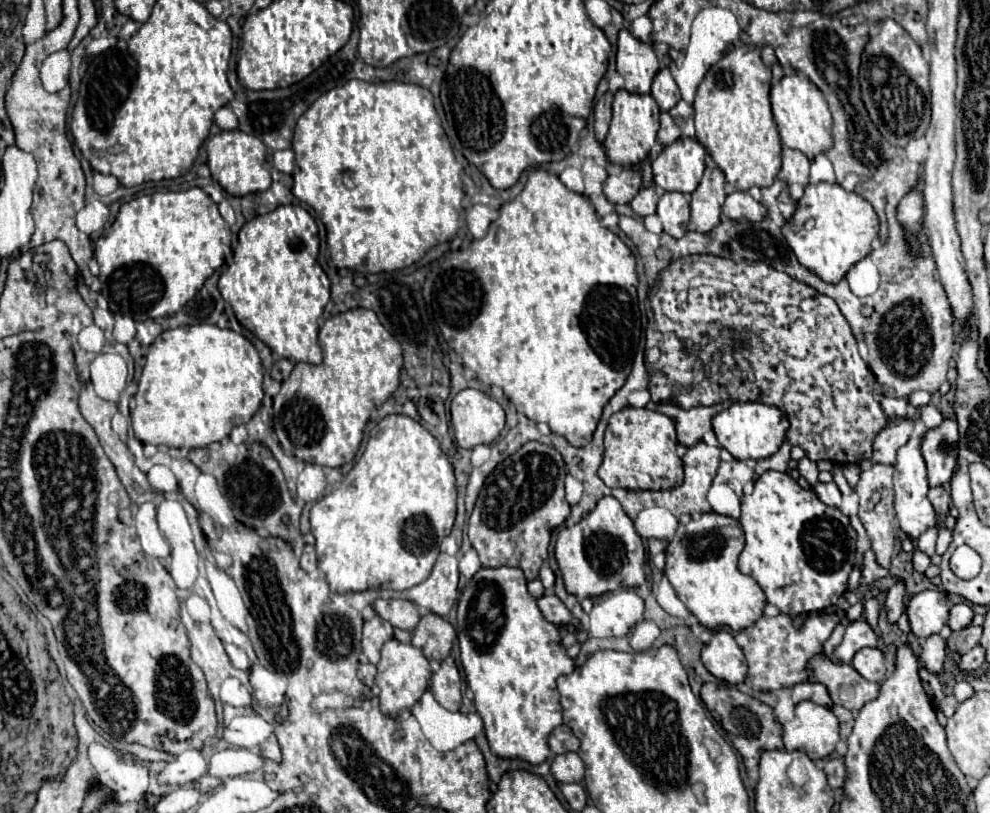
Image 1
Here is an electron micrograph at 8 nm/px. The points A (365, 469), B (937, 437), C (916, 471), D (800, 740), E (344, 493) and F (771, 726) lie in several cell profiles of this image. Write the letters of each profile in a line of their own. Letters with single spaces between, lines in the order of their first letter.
A E
B
C
D
F

